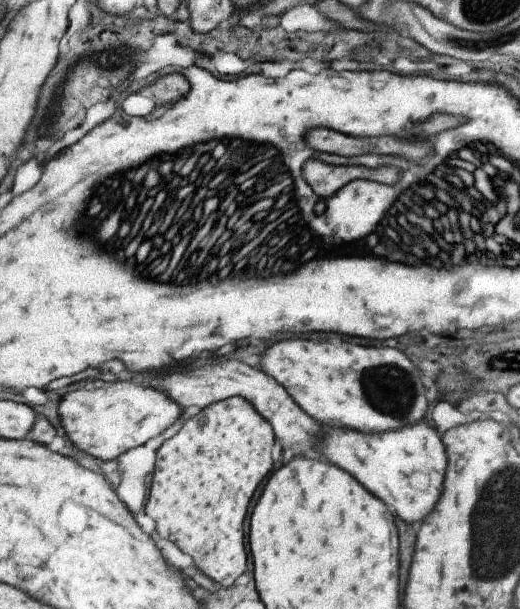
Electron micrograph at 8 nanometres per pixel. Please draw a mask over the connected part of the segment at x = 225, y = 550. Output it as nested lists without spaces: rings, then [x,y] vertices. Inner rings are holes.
[[[232,396],[203,407],[188,417],[174,435],[162,441],[156,449],[152,480],[143,512],[155,523],[157,536],[174,543],[180,551],[192,558],[198,571],[206,575],[217,587],[227,588],[242,573],[246,573],[246,551],[242,523],[246,507],[258,483],[272,469],[272,443],[274,433],[260,417],[253,405],[243,397]]]

